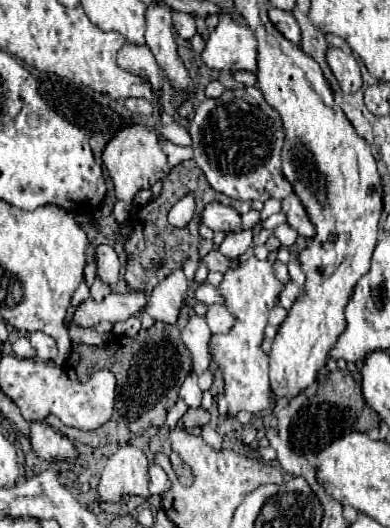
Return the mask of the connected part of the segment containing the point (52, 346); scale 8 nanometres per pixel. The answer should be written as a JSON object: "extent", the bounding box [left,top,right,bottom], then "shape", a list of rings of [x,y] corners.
{"extent":[29,332,57,362],"shape":[[[33,332],[29,340],[31,340],[31,346],[35,348],[39,360],[51,362],[51,360],[57,358],[57,342],[55,342],[55,338],[51,338],[51,336],[43,334],[43,332]]]}

